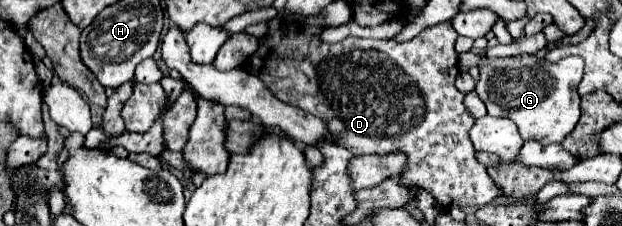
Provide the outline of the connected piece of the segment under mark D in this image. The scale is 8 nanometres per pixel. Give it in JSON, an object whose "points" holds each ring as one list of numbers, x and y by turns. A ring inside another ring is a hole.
{"points":[[438,23,426,27,418,37,406,43,396,43,392,39,358,39,348,37,336,45,322,43,318,39,318,27,282,27,278,33,260,43,258,51,248,59,246,71,258,75,274,95,314,117,326,121,328,131,334,135,336,143,350,149,354,155,370,153,392,153,402,151,410,157,410,171,406,171,406,181,426,189,442,207,482,207,496,197,500,189,490,179,486,165,478,163,474,145,468,137,474,117,464,105,464,93,454,85,458,77,458,53,454,49,458,33,452,23]]}

